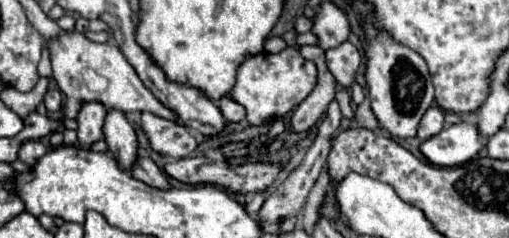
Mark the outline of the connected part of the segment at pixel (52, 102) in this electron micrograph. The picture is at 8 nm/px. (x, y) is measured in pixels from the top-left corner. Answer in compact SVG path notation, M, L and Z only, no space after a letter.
M49 87L45 93L45 107L49 111L59 111L61 109L61 91L57 87Z

